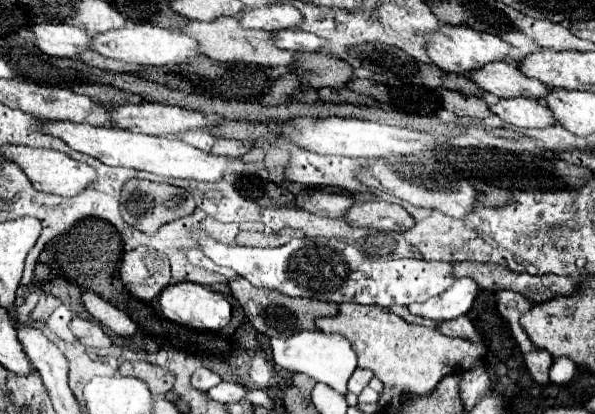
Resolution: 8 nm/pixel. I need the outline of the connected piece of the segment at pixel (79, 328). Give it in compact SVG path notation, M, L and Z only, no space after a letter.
M73 317L71 319L71 331L73 335L87 347L111 347L111 339L105 333L105 329L93 321L93 319L81 319L81 317Z

